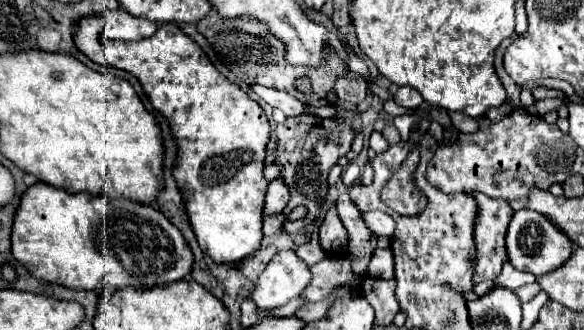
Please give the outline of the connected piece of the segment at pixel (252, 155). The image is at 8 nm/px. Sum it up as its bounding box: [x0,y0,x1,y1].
[74,18,270,264]

